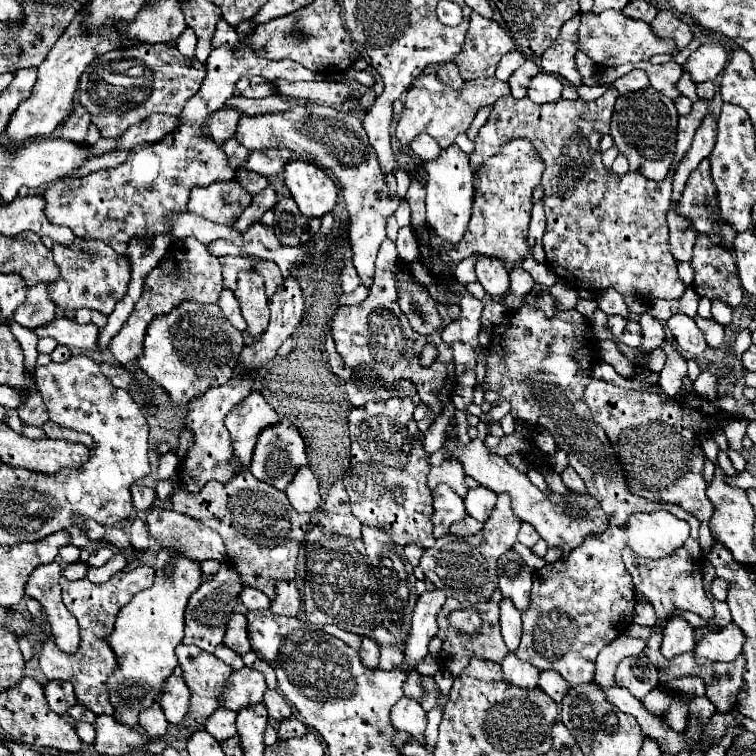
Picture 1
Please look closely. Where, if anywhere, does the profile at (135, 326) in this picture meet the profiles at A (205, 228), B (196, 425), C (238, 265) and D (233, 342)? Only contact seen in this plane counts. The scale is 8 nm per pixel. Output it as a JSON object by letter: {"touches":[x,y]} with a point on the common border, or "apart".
{"A":{"touches":[197,240]},"B":"apart","C":{"touches":[221,272]},"D":{"touches":[166,313]}}

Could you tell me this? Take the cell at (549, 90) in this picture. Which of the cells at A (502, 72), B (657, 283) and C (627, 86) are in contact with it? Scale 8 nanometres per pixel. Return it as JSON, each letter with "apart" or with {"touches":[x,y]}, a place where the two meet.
{"A":"apart","B":{"touches":[542,103]},"C":"apart"}

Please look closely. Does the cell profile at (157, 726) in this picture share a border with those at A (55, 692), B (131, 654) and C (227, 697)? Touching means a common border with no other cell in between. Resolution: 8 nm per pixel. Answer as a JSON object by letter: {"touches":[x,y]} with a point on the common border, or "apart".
{"A":"apart","B":{"touches":[145,710]},"C":"apart"}

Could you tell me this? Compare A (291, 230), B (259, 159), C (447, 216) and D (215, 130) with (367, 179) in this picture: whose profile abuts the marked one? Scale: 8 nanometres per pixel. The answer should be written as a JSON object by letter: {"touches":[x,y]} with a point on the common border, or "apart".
{"A":"apart","B":{"touches":[274,147]},"C":"apart","D":{"touches":[235,125]}}

